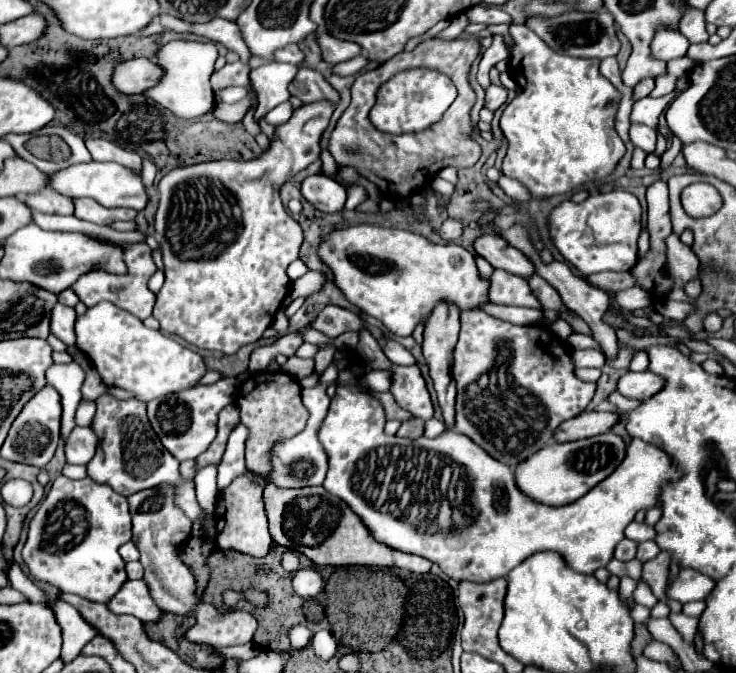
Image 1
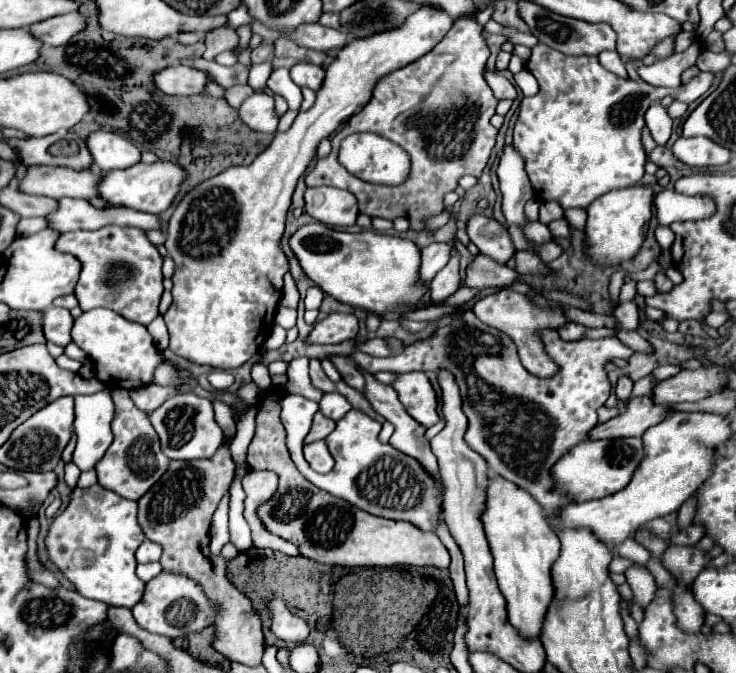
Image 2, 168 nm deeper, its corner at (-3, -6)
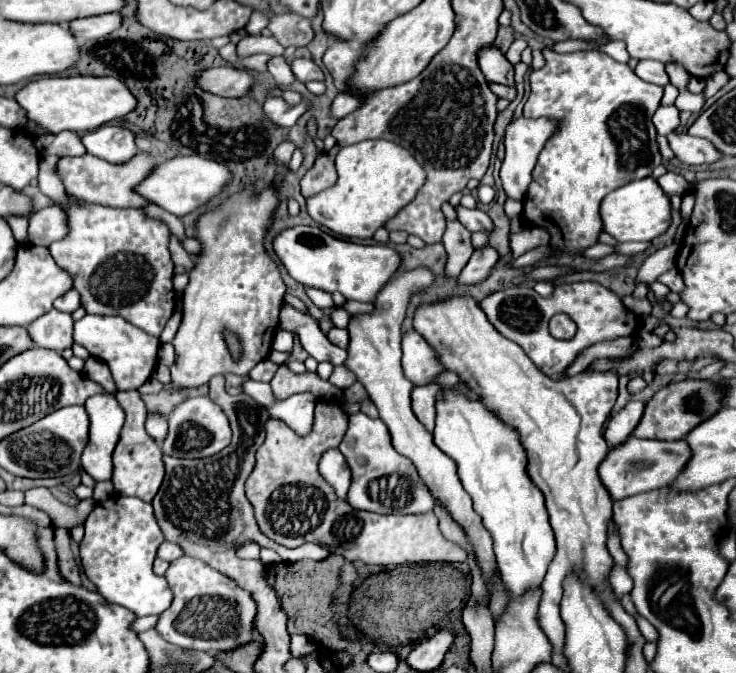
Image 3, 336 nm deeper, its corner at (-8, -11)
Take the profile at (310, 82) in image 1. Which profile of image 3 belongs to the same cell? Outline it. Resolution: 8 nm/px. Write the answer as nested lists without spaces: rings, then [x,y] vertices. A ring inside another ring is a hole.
[[[296,58],[296,60],[292,60],[290,68],[292,68],[294,76],[296,76],[298,80],[302,80],[302,82],[322,80],[322,78],[324,78],[320,66],[318,66],[312,58]]]

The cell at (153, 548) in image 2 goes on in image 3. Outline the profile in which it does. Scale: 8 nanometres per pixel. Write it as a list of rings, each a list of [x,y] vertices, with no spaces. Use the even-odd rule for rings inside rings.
[[[164,542],[164,544],[160,546],[158,558],[166,560],[166,562],[172,562],[172,560],[176,560],[176,558],[180,558],[180,556],[184,556],[184,550],[182,550],[178,544],[174,544],[174,542]]]

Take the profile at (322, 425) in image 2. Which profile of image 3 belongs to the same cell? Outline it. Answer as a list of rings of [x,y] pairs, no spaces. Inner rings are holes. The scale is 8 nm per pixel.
[[[318,400],[314,412],[314,428],[306,436],[298,436],[282,420],[268,420],[266,440],[256,452],[256,468],[246,482],[246,496],[254,506],[254,516],[260,530],[274,542],[298,548],[306,542],[316,542],[342,554],[346,560],[362,560],[366,564],[416,564],[416,562],[464,562],[466,550],[446,540],[440,532],[436,514],[382,516],[354,510],[340,500],[334,488],[318,472],[322,452],[338,448],[346,434],[348,416],[340,402]]]

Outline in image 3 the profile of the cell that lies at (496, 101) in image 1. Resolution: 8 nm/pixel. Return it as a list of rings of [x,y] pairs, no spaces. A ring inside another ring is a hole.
[[[488,44],[478,50],[478,64],[488,82],[514,86],[514,66],[494,44]]]

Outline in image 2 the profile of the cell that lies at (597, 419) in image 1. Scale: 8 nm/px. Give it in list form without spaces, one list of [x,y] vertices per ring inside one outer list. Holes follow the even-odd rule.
[[[649,395],[629,399],[627,409],[607,423],[597,423],[587,439],[619,439],[619,437],[641,437],[643,431],[661,423],[669,413],[667,407],[651,403]]]

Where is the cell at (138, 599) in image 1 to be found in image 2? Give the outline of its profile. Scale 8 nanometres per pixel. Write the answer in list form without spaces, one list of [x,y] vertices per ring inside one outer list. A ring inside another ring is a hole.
[[[159,573],[155,579],[151,579],[145,585],[143,599],[131,611],[139,627],[165,637],[183,637],[191,631],[199,631],[211,625],[215,615],[215,607],[207,601],[201,587],[195,581],[175,573]]]

